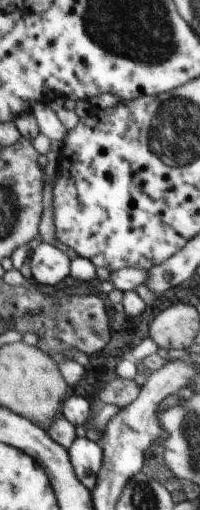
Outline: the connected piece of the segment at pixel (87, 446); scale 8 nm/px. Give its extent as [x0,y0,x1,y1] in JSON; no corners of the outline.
[67,438,103,491]

